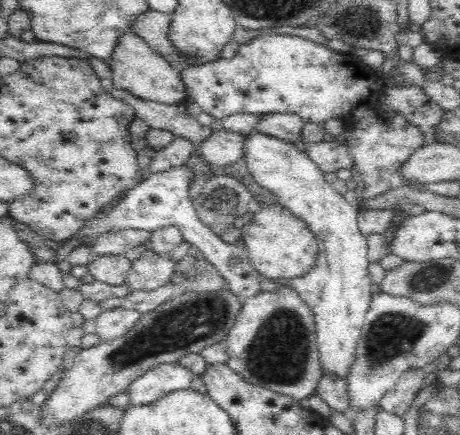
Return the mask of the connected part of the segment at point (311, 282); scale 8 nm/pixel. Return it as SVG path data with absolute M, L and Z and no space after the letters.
M252 130L244 142L248 172L258 185L277 197L277 203L299 217L318 240L316 265L310 273L294 279L278 279L291 286L312 309L317 331L322 373L347 376L356 357L356 346L373 299L368 276L368 240L357 224L359 208L353 207L324 179L324 173L296 144L283 142L270 134Z

